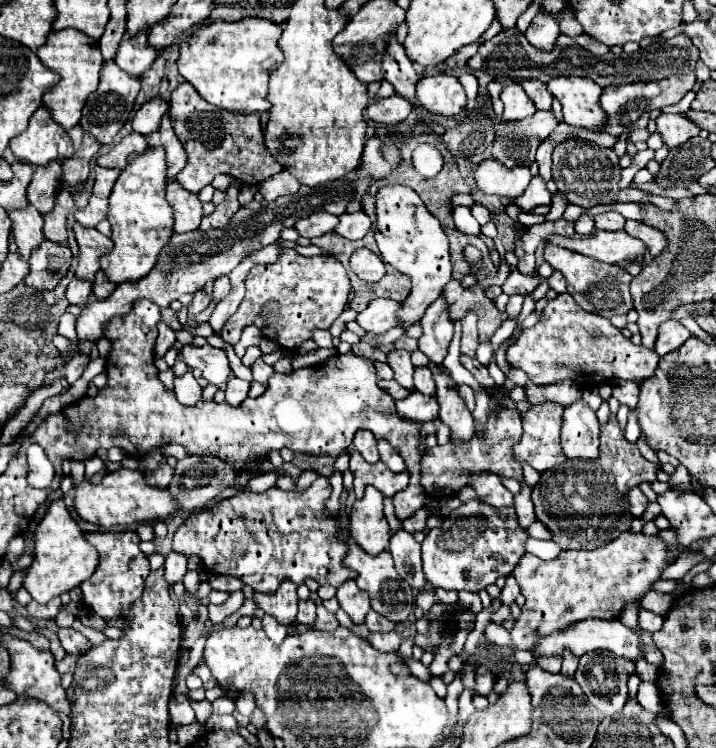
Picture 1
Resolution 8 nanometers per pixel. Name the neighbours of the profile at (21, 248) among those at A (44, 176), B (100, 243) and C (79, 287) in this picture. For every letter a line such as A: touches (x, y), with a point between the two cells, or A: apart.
A: touches (36, 208)
B: apart
C: apart

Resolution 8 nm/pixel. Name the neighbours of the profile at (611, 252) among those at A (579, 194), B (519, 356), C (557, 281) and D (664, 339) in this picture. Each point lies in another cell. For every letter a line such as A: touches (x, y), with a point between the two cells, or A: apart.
A: apart
B: apart
C: apart
D: apart

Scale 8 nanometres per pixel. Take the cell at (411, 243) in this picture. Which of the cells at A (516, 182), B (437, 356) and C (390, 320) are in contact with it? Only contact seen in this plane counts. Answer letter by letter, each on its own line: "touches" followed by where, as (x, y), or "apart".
A: apart
B: touches (428, 306)
C: touches (397, 314)

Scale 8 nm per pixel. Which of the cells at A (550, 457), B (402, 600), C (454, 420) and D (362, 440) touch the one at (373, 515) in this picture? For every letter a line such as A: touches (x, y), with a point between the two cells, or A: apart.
A: apart
B: touches (364, 549)
C: apart
D: apart

